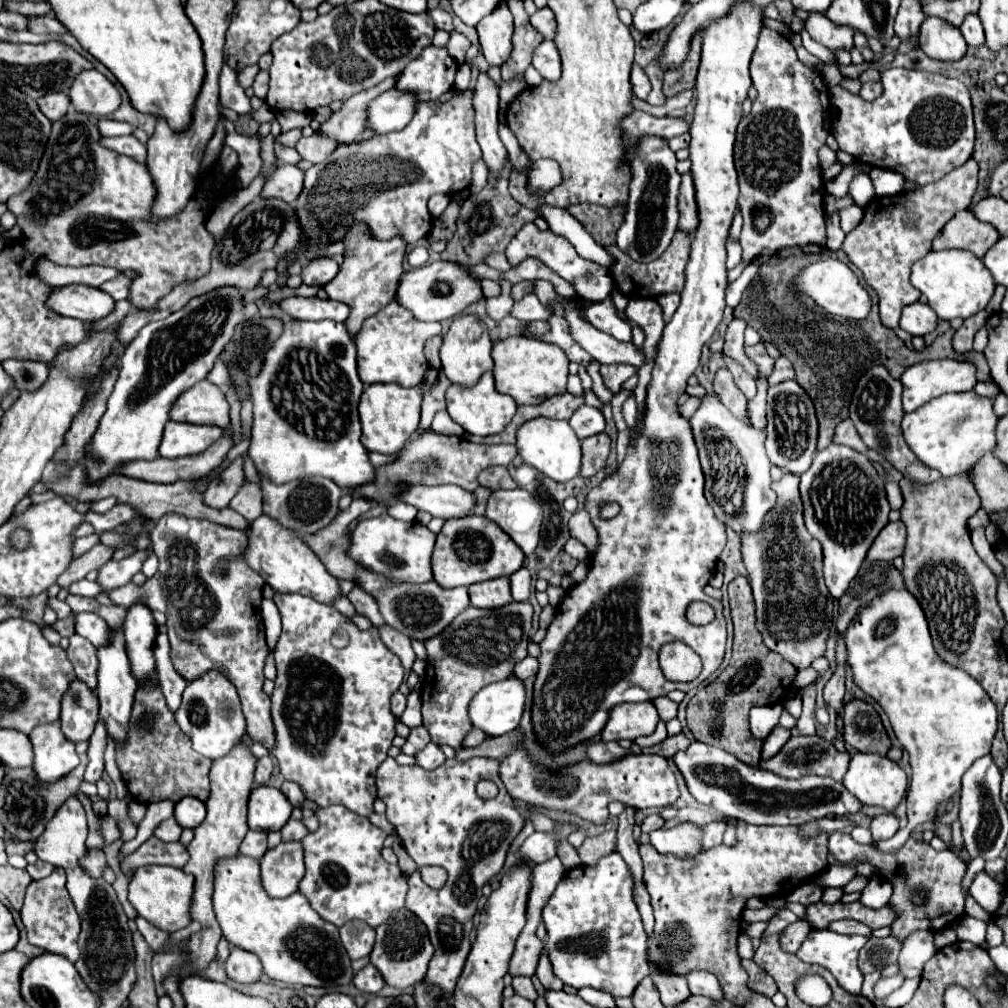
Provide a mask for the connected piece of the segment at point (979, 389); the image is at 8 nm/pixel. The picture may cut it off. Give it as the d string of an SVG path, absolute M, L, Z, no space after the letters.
M990 380L988 382L978 381L974 387L974 391L979 396L993 398L1000 392L1000 389L992 380Z

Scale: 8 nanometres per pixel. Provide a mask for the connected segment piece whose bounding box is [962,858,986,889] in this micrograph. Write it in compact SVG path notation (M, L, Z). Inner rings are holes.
M975 858L967 865L967 870L962 880L964 888L969 889L975 875L984 869L985 864L986 861L983 858Z

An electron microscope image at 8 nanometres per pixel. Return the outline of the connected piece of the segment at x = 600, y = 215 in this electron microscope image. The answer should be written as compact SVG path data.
M576 204L566 208L576 220L582 220L582 226L592 234L592 238L608 246L614 242L614 234L624 220L626 208L602 208L598 204Z

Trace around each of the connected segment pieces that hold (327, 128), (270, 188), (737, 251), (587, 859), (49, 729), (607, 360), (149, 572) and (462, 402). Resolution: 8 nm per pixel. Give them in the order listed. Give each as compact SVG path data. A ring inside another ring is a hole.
M390 76L390 80L384 80L382 84L376 84L374 88L354 94L350 100L346 100L342 104L342 108L338 112L334 112L330 116L328 122L324 122L320 126L320 130L338 142L352 144L366 126L366 108L370 104L370 100L378 98L386 90L396 88L396 82L398 82L398 76Z
M282 164L274 170L270 180L262 188L264 198L280 198L284 202L294 202L298 200L302 192L302 180L304 180L304 170L292 164Z
M728 238L728 242L726 242L726 248L728 248L728 270L730 268L734 268L738 262L740 262L740 258L742 258L742 248L740 248L740 244L738 242L734 242L734 240L730 240Z
M605 831L604 834L588 837L578 848L578 854L582 858L584 866L594 866L600 858L615 851L616 831Z
M58 722L34 728L28 738L34 746L34 772L38 780L52 784L80 764L74 744L64 738Z
M566 304L564 318L570 326L572 338L598 362L602 364L632 364L642 366L644 354L632 342L618 342L614 336L608 336L596 330L590 322L580 316L580 304Z
M148 546L148 550L146 550L146 554L148 554L148 558L146 558L144 564L142 564L142 572L144 572L146 576L154 576L156 570L158 570L158 558L154 556L154 552L152 552L150 546Z
M492 372L482 374L482 378L478 380L478 384L474 388L450 386L446 392L446 406L448 406L450 418L454 422L458 422L468 434L476 434L476 436L490 436L490 434L502 432L502 428L506 428L506 424L510 424L510 420L514 418L514 412L516 412L516 402L510 396L496 392Z

